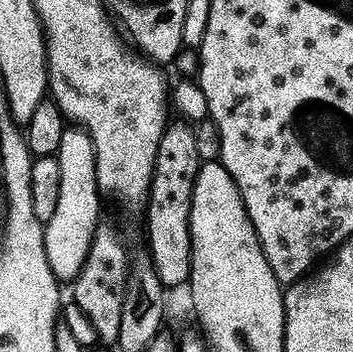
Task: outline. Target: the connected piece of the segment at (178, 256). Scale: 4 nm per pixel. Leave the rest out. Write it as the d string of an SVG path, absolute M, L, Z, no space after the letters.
M185 122L170 123L161 135L159 150L153 167L153 181L145 212L145 232L149 235L147 251L159 274L159 282L173 290L188 285L191 274L191 198L195 190L195 178L199 174L203 157L197 149L197 136Z

